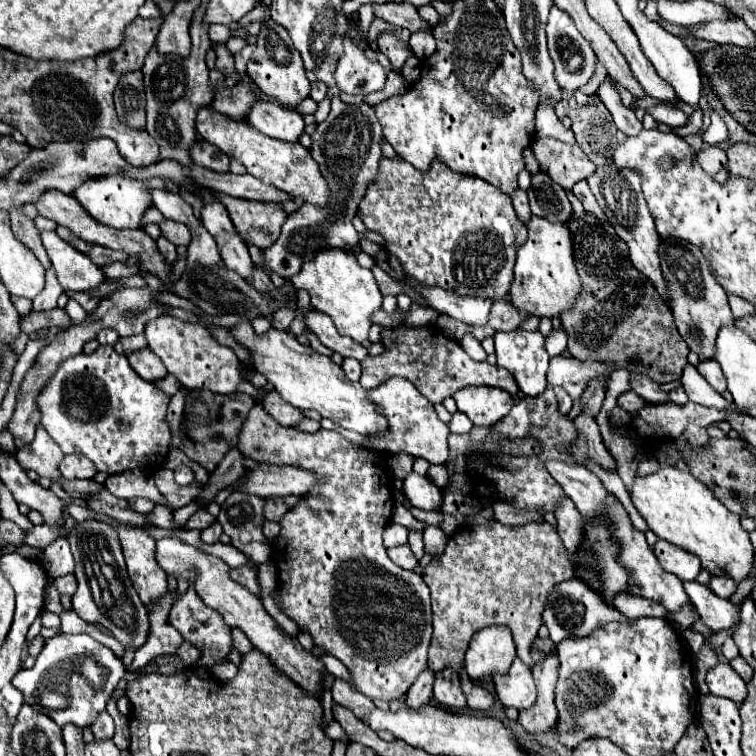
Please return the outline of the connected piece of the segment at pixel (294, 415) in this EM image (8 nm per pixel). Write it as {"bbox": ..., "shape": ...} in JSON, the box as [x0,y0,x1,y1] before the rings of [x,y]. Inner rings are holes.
{"bbox":[261,391,303,425],"shape":[[[275,391],[267,393],[261,403],[263,403],[263,409],[265,409],[279,425],[293,425],[293,423],[297,423],[297,421],[303,417],[303,413],[301,413],[299,409],[295,409],[295,407],[289,405],[289,403],[285,403]]]}

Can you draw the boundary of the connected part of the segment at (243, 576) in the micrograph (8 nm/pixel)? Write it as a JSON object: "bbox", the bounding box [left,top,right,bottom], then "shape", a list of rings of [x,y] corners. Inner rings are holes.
{"bbox":[229,567,261,599],"shape":[[[239,567],[239,569],[229,571],[229,575],[231,575],[231,579],[233,579],[235,583],[243,585],[247,591],[251,591],[253,595],[257,595],[257,597],[261,599],[261,589],[259,589],[257,575],[255,575],[253,569],[249,569],[249,567]]]}

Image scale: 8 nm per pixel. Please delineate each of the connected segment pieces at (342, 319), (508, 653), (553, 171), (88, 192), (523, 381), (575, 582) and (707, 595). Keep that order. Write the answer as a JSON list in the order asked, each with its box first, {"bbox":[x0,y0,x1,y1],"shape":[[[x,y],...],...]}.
[{"bbox":[291,249,381,343],"shape":[[[323,249],[319,251],[311,261],[303,263],[301,273],[291,279],[295,289],[305,289],[311,297],[311,305],[323,313],[327,313],[337,331],[341,335],[351,337],[355,343],[367,341],[367,333],[371,327],[369,315],[381,307],[381,291],[377,287],[377,281],[369,269],[363,269],[357,263],[355,253],[351,251],[335,251],[335,249]]]},{"bbox":[465,627,515,681],"shape":[[[483,627],[469,643],[465,655],[467,675],[477,681],[485,675],[507,673],[515,655],[515,643],[507,627]]]},{"bbox":[531,137,595,191],"shape":[[[539,137],[531,149],[539,163],[539,171],[549,175],[567,191],[571,191],[577,181],[587,179],[595,171],[595,165],[577,145],[569,147],[551,137]]]},{"bbox":[75,175,167,229],"shape":[[[111,175],[103,179],[91,179],[75,189],[77,201],[87,209],[87,213],[115,229],[141,229],[143,213],[153,207],[151,203],[151,189],[167,189],[163,179],[149,179],[149,181],[129,181],[121,175]]]},{"bbox":[495,329,549,397],"shape":[[[515,329],[511,333],[497,333],[495,335],[495,355],[497,363],[511,371],[515,377],[517,387],[527,395],[527,397],[539,397],[547,389],[547,367],[549,367],[549,355],[545,351],[543,335],[539,331],[521,331]]]},{"bbox":[543,579,630,643],"shape":[[[569,579],[559,583],[555,591],[549,593],[549,603],[543,613],[543,623],[549,627],[549,635],[553,643],[559,643],[565,637],[587,637],[597,629],[599,623],[607,623],[607,621],[630,623],[628,617],[623,617],[613,607],[607,607],[607,603],[603,603],[603,599],[599,599],[595,591],[591,591],[579,579]]]},{"bbox":[685,581,739,631],"shape":[[[697,581],[685,583],[685,593],[689,595],[691,603],[701,613],[701,621],[711,631],[729,631],[739,623],[739,611],[729,599],[721,599],[713,595],[705,585],[699,585]]]}]

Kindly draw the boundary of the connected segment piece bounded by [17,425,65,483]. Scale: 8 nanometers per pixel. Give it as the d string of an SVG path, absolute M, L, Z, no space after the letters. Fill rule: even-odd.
M39 425L33 443L17 451L17 461L23 469L33 469L39 477L49 477L53 481L63 481L57 465L63 459L63 451L51 441L47 431Z

